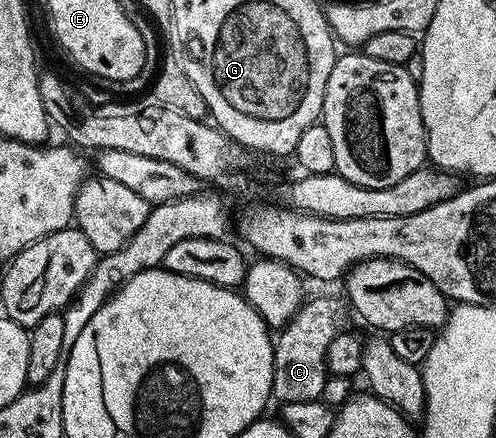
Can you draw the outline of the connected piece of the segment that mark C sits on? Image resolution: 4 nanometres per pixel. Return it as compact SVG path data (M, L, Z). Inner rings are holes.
M317 296L304 301L300 311L276 335L272 356L272 397L280 403L305 402L320 399L323 383L326 382L326 350L331 340L337 336L341 325L339 322L347 313L347 306L342 297Z

